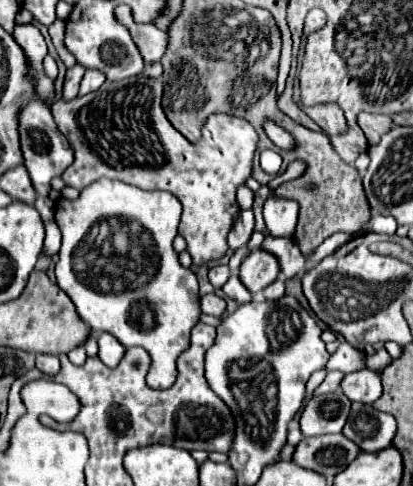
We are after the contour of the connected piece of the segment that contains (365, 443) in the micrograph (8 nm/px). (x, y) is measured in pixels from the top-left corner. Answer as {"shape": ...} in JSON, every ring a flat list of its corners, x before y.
{"shape":[[353,403,343,435,355,441,363,451,379,451,393,443,397,429,395,417,373,409,367,403]]}

